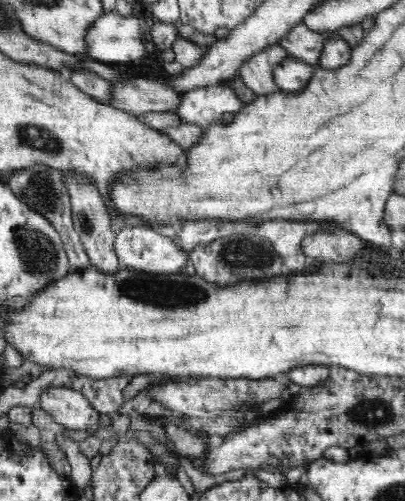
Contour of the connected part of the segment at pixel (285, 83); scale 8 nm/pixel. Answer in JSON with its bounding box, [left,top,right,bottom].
[273,56,313,94]

